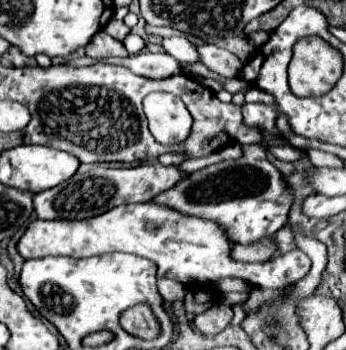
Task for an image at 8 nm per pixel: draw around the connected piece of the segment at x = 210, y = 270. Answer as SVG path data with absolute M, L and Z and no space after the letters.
M158 203L122 205L106 215L84 221L34 221L18 241L18 253L24 259L68 255L68 257L94 257L104 253L132 253L146 257L158 265L158 277L168 277L184 285L198 285L204 291L214 291L220 279L236 277L254 287L286 287L308 275L312 261L300 249L292 249L266 263L242 263L232 259L232 241L220 223L184 215L172 207Z

